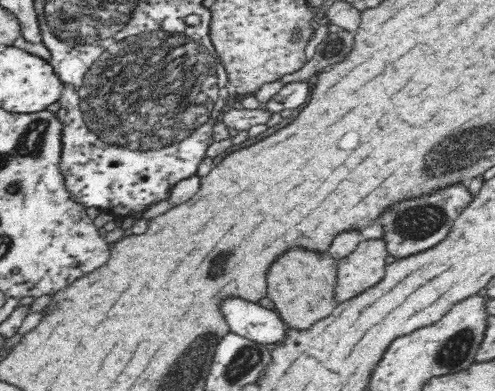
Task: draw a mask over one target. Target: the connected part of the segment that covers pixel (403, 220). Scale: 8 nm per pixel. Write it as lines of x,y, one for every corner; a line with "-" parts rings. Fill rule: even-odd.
453,185
449,189
441,189
422,198
393,204
393,207
387,213
383,213
378,221
384,230
382,238
388,243
386,245
388,252
396,259
401,259
416,256
439,244
446,238
455,221
459,219
461,213
464,213
473,198
474,195
466,185

